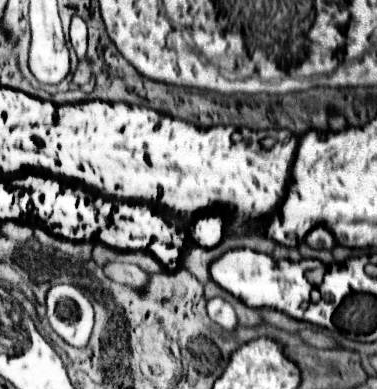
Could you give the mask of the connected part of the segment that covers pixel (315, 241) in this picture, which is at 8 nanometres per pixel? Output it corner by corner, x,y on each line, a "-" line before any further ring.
322,224
314,226
314,230
308,232
306,242
310,248
318,248
318,250
332,250
336,246
336,238
334,234
328,230
328,226
324,228

